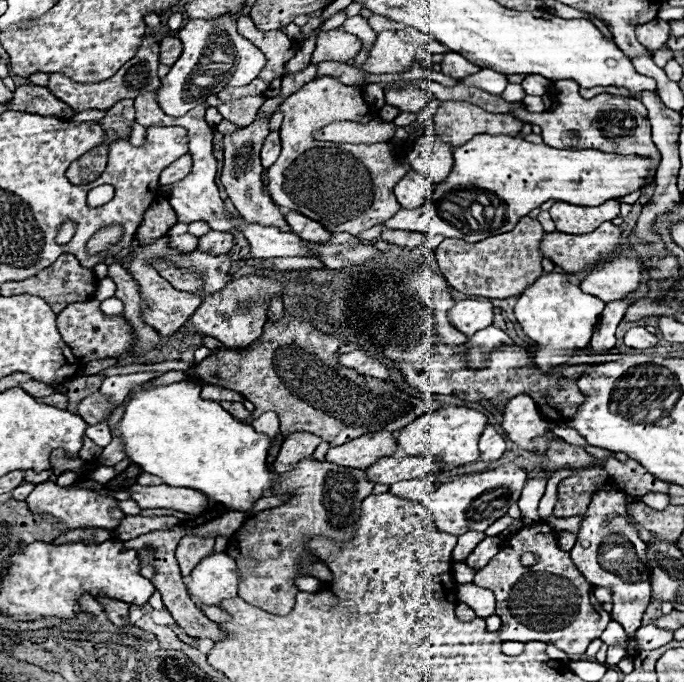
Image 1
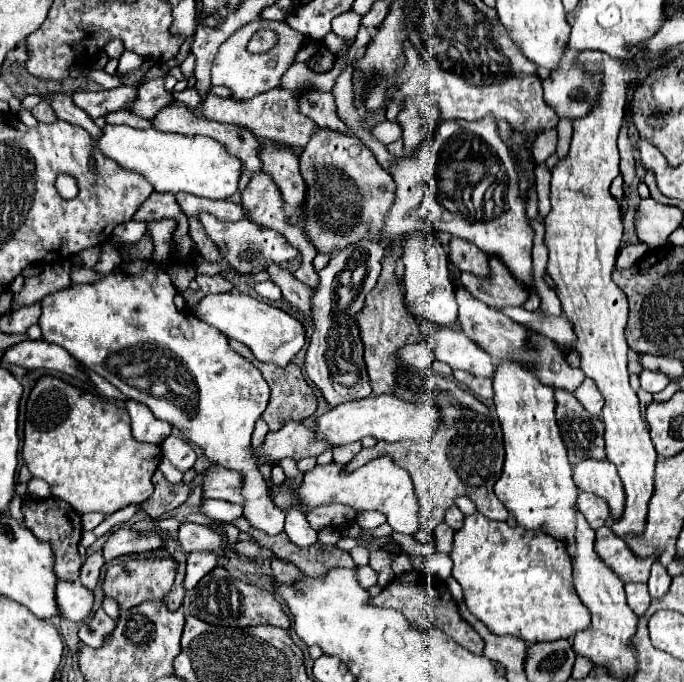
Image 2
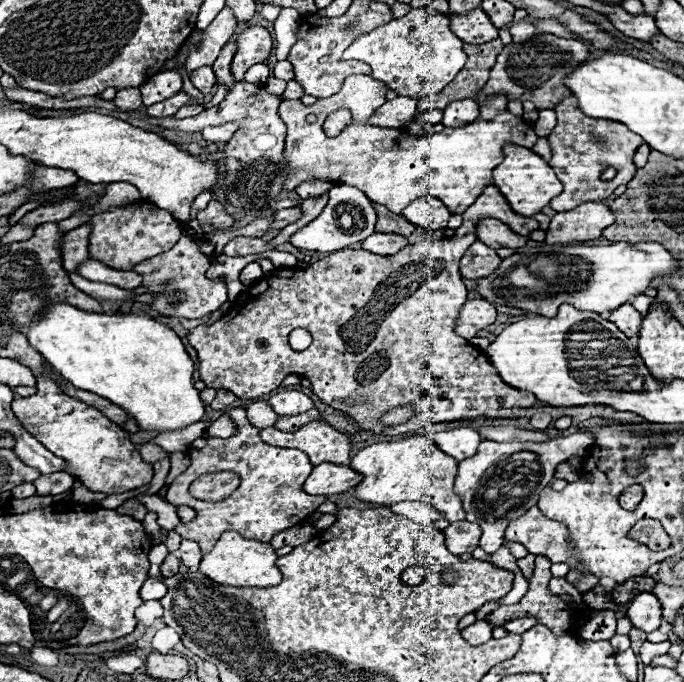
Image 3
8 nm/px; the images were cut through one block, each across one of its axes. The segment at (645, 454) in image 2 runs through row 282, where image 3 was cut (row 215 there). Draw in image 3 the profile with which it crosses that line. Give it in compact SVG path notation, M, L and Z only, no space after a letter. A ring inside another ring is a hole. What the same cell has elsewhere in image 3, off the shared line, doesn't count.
M584 202L568 212L558 212L546 230L546 244L586 242L602 236L602 230L614 224L614 212L600 202Z

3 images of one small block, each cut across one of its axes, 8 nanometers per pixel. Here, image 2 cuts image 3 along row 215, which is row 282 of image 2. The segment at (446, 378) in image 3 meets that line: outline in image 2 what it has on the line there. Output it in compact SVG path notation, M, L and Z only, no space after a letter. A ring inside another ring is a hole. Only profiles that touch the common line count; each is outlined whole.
M490 258L490 276L472 276L470 272L462 272L462 284L472 292L474 298L484 302L490 308L508 308L508 306L524 306L528 300L526 292L510 280L510 272L502 268L500 260Z

